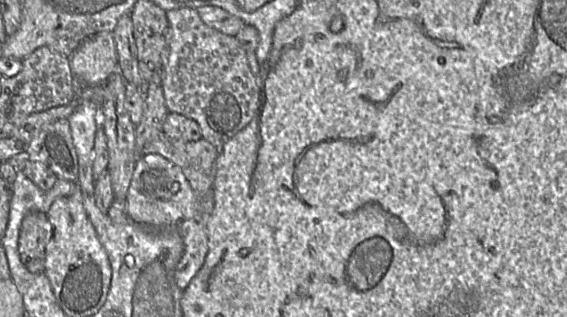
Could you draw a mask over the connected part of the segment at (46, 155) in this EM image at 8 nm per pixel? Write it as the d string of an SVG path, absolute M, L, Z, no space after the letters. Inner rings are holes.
M58 120L44 127L29 143L25 152L29 154L30 161L41 163L50 169L59 179L77 182L78 156L73 144L72 134L67 120Z

